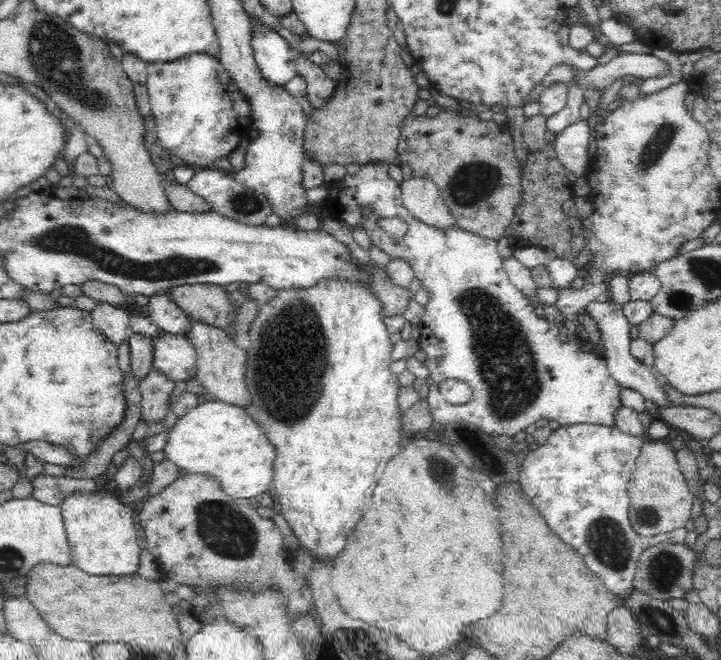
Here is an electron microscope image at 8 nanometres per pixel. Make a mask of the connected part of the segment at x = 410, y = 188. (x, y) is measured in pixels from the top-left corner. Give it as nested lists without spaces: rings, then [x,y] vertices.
[[[411,177],[399,184],[402,204],[413,218],[435,230],[452,230],[457,227],[454,216],[442,201],[434,182]]]

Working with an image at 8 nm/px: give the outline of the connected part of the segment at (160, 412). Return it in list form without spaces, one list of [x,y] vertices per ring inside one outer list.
[[[152,369],[149,375],[139,382],[141,396],[141,416],[147,425],[162,422],[168,407],[168,396],[174,390],[174,381],[165,374]]]

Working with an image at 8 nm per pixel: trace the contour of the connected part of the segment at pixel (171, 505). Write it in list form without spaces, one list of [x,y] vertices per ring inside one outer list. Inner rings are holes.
[[[186,472],[184,476],[172,480],[172,482],[166,485],[164,490],[161,490],[159,493],[156,493],[154,496],[151,496],[149,499],[146,498],[143,500],[142,507],[138,509],[138,518],[140,521],[138,523],[138,529],[141,532],[141,541],[144,547],[148,548],[148,552],[151,552],[154,555],[156,564],[158,565],[158,570],[162,574],[163,578],[172,578],[174,582],[177,582],[179,585],[188,584],[190,586],[199,586],[200,594],[193,600],[195,606],[208,606],[208,597],[206,594],[210,594],[210,590],[216,588],[216,586],[237,586],[241,590],[262,590],[266,586],[273,586],[277,590],[281,590],[282,594],[285,594],[287,613],[291,620],[296,620],[297,616],[300,614],[305,614],[310,608],[310,604],[313,603],[313,594],[310,590],[310,585],[308,581],[302,579],[298,574],[292,569],[291,565],[291,556],[292,554],[289,551],[286,551],[282,545],[282,533],[276,527],[276,524],[271,519],[266,519],[260,517],[247,500],[232,498],[229,494],[222,492],[220,488],[220,483],[212,478],[209,474],[196,474],[194,472]]]

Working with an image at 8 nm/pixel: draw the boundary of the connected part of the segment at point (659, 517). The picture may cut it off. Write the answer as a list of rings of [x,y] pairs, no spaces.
[[[649,438],[641,448],[627,489],[630,499],[629,521],[639,535],[650,537],[672,532],[675,528],[689,527],[695,496],[679,467],[675,451],[676,447],[664,440]]]

